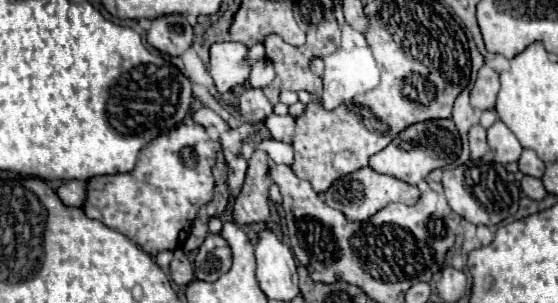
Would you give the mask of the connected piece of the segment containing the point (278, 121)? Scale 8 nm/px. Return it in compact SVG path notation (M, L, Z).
M272 114L272 116L268 116L266 120L264 120L264 126L268 128L268 132L276 138L276 140L280 140L280 142L290 142L292 140L292 136L294 136L294 118L292 116L276 116L276 114Z

